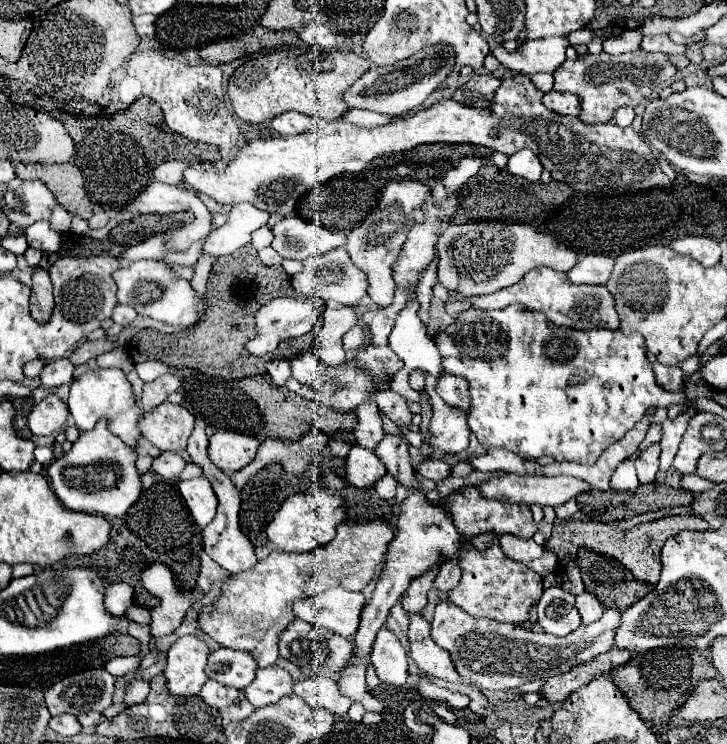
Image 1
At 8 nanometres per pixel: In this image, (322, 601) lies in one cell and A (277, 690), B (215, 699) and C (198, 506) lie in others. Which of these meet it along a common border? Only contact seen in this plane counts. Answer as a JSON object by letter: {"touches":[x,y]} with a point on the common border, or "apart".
{"A":"apart","B":"apart","C":"apart"}

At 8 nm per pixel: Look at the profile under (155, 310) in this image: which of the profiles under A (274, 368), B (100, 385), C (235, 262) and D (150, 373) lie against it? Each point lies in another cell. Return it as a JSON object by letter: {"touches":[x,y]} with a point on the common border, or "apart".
{"A":"apart","B":"apart","C":{"touches":[205,312]},"D":"apart"}

